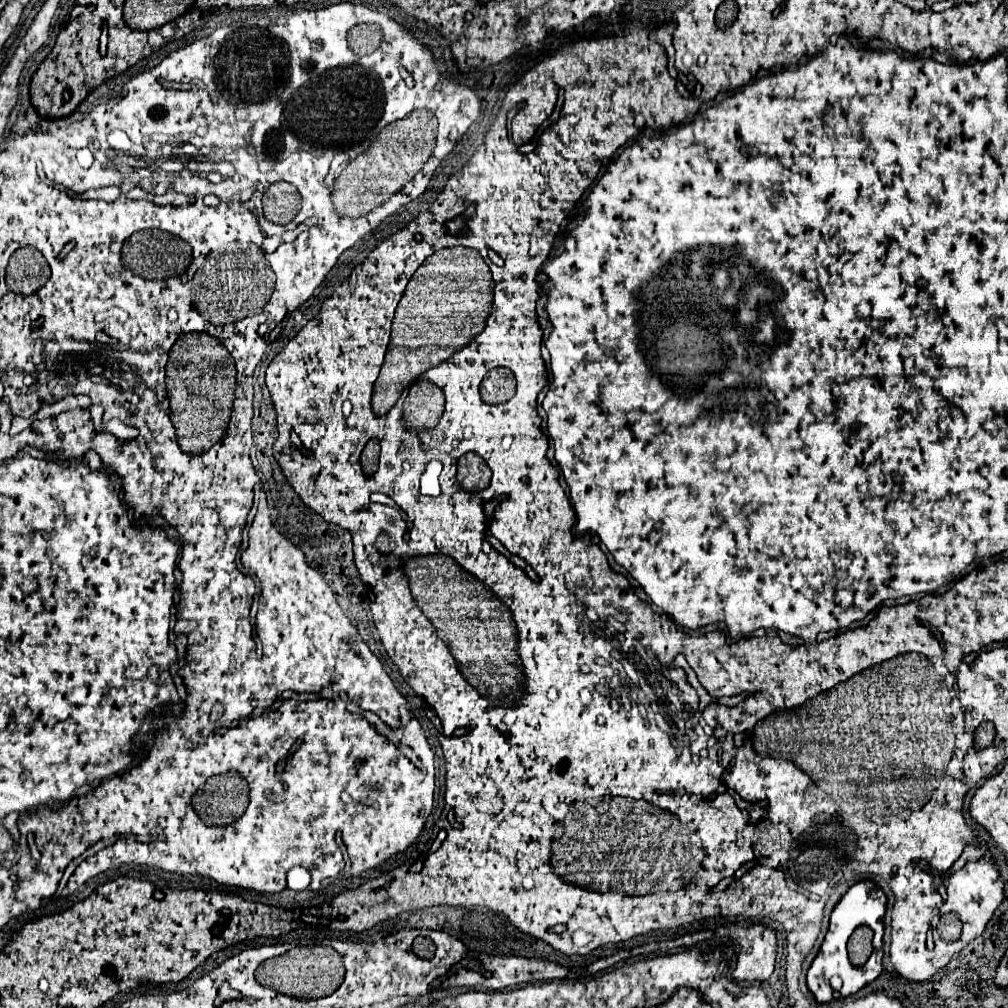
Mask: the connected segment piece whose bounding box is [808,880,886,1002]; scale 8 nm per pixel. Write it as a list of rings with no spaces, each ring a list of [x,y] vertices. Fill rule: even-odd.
[[[862,880],[862,882],[854,884],[842,896],[842,900],[836,904],[836,908],[830,916],[830,928],[826,932],[822,946],[820,946],[820,952],[808,970],[808,988],[818,1002],[830,1002],[834,998],[834,990],[830,986],[832,976],[842,978],[842,988],[840,988],[842,998],[856,994],[858,990],[862,990],[864,986],[868,986],[870,982],[874,982],[880,976],[880,972],[882,972],[882,934],[884,934],[882,920],[884,920],[884,912],[886,912],[886,896],[872,880]],[[852,924],[854,924],[854,930],[858,926],[870,926],[874,932],[874,954],[868,958],[868,962],[862,968],[856,968],[848,962],[847,943],[848,938],[852,936]]]

